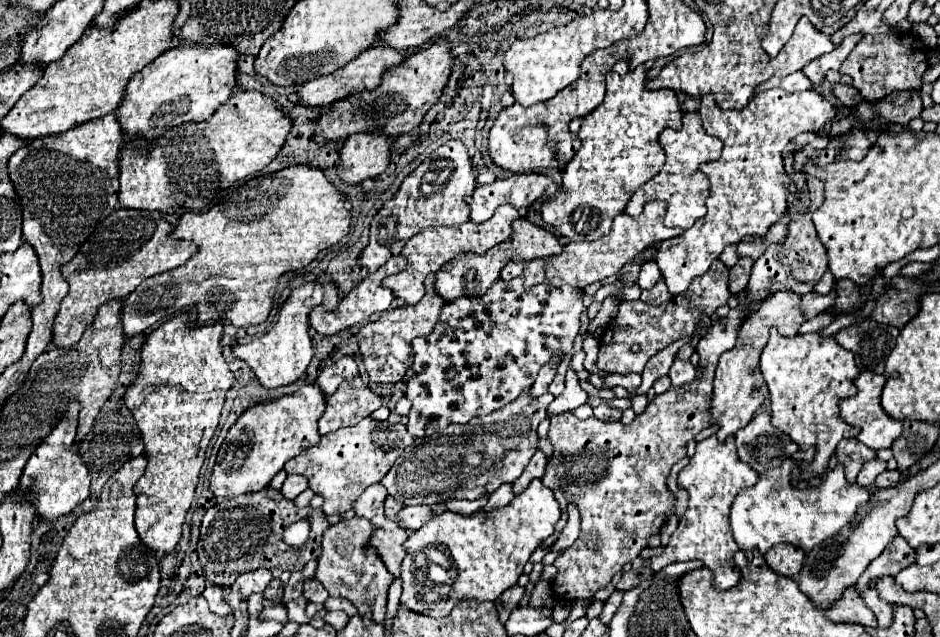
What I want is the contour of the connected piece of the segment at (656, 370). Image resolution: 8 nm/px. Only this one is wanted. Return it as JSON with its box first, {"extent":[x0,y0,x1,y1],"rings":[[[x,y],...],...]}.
{"extent":[634,337,690,395],"rings":[[[682,337],[682,339],[674,341],[670,347],[658,351],[658,353],[646,363],[646,367],[644,367],[644,371],[642,371],[642,385],[640,385],[634,393],[646,395],[646,391],[652,387],[652,383],[654,383],[658,377],[668,375],[668,369],[670,369],[672,363],[674,363],[676,351],[678,351],[682,345],[686,345],[688,341],[690,341],[690,337]]]}

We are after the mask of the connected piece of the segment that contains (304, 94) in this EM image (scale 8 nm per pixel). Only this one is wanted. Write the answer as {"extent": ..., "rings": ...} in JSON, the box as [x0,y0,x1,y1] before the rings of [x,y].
{"extent":[298,45,404,107],"rings":[[[376,45],[372,49],[366,49],[354,61],[350,61],[348,65],[336,69],[334,73],[318,77],[310,83],[304,83],[302,89],[298,91],[298,105],[302,105],[302,107],[326,107],[334,99],[344,99],[346,95],[352,95],[354,91],[374,89],[374,87],[378,87],[382,71],[386,71],[386,67],[394,67],[394,65],[402,63],[402,59],[404,59],[404,55],[400,55],[398,51],[390,51],[390,47]]]}

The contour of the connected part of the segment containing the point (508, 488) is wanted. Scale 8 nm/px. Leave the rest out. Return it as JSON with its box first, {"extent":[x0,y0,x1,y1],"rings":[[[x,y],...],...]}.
{"extent":[482,485,514,511],"rings":[[[502,485],[498,491],[494,491],[494,495],[490,495],[488,503],[482,508],[483,511],[491,511],[492,509],[498,509],[498,507],[504,507],[508,505],[510,501],[514,499],[514,491],[512,491],[512,485]]]}

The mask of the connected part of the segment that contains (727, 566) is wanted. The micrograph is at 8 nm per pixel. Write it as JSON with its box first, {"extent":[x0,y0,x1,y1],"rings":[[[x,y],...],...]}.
{"extent":[650,435,758,589],"rings":[[[712,435],[704,441],[698,441],[696,453],[690,459],[690,463],[680,471],[678,483],[688,489],[690,493],[690,507],[680,517],[680,523],[676,531],[670,537],[670,543],[664,547],[664,553],[650,559],[652,571],[660,571],[668,563],[674,561],[688,561],[688,559],[700,559],[708,569],[714,571],[716,581],[714,585],[718,589],[732,589],[734,583],[740,581],[740,569],[734,563],[734,553],[738,551],[738,545],[734,543],[728,513],[734,497],[744,487],[752,487],[758,481],[758,473],[742,463],[736,455],[734,435],[726,437],[724,443],[718,443],[718,439]]]}

